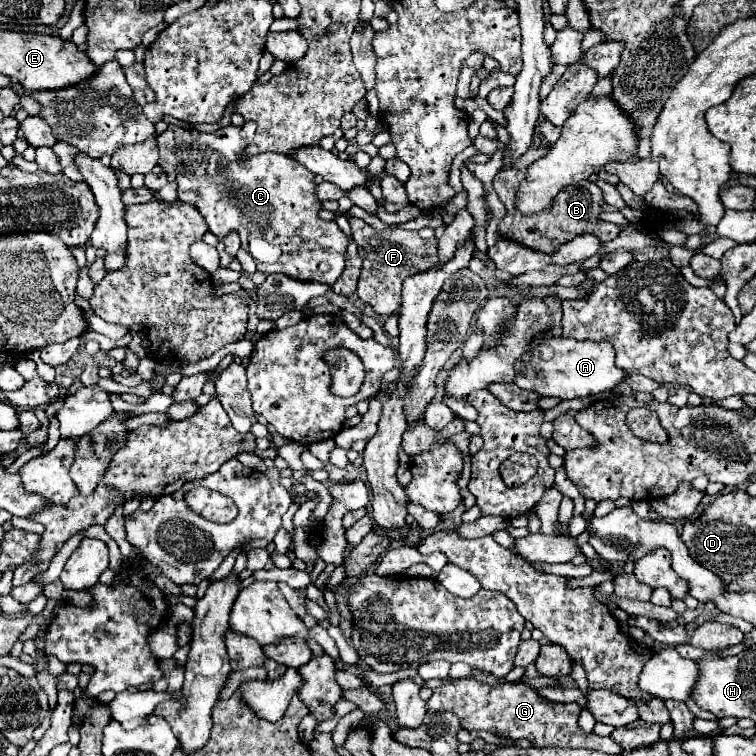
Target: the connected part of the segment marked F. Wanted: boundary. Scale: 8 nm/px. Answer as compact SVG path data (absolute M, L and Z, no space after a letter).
M355 216L349 218L349 224L353 230L353 240L359 246L359 256L363 260L357 296L363 302L371 304L377 314L391 316L399 312L403 280L413 272L425 272L427 268L433 268L437 264L437 240L435 238L423 240L417 236L417 232L409 232L409 230L379 232Z

